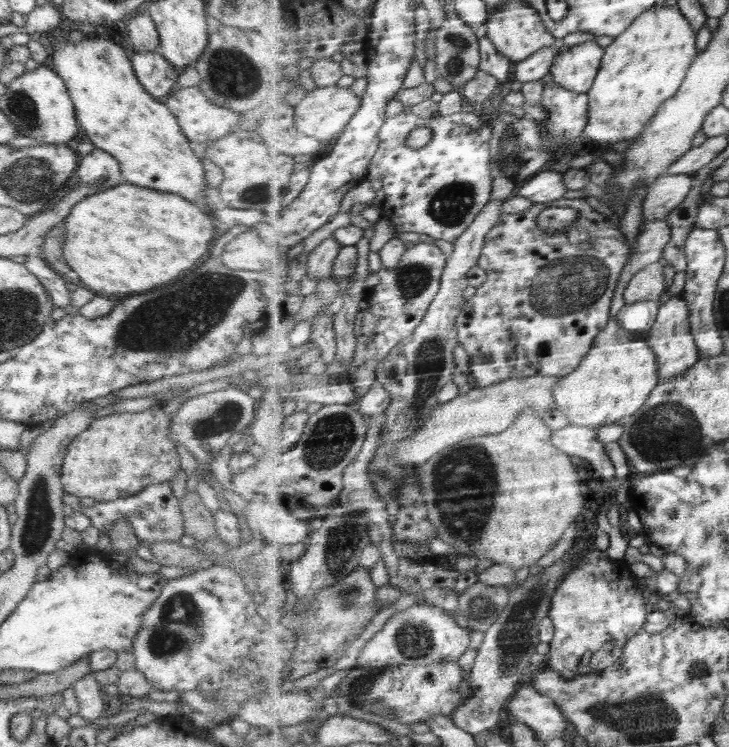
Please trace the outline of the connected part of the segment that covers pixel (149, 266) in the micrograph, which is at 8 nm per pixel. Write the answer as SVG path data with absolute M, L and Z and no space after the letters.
M120 182L120 186L116 186L116 188L110 188L110 190L106 190L106 192L100 192L100 194L94 194L94 196L88 196L88 198L84 198L78 201L78 204L76 204L71 209L70 214L68 214L68 217L66 217L64 220L66 233L64 233L64 245L62 245L62 253L64 255L67 266L73 272L76 272L76 274L78 274L78 278L82 280L82 284L84 284L86 288L94 290L96 294L112 294L112 296L116 298L114 294L134 294L134 292L146 292L146 290L150 290L150 288L154 288L154 286L158 286L158 284L164 284L164 282L168 282L168 280L174 280L174 278L176 278L176 276L180 276L180 274L182 274L184 270L190 270L192 266L196 266L196 264L198 264L198 262L202 260L202 256L204 256L204 254L208 253L208 248L212 248L212 244L217 238L218 231L215 226L215 221L210 220L210 218L208 218L208 214L210 214L210 212L206 212L206 209L198 205L190 204L188 200L184 199L183 197L177 196L176 194L170 194L170 192L154 192L154 190L150 190L150 188L138 188L138 186L132 186L132 184Z

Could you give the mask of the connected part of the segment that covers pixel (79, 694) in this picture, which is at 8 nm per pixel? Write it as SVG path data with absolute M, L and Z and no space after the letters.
M86 673L86 676L80 678L71 688L78 700L78 715L86 721L100 719L106 706L102 700L102 686L94 679L94 674Z

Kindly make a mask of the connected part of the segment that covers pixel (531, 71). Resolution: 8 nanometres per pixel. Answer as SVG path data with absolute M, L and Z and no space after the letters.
M557 39L554 46L544 48L543 51L536 52L526 60L517 63L515 76L523 84L549 78L551 70L555 65L555 60L560 51L566 46L565 39Z

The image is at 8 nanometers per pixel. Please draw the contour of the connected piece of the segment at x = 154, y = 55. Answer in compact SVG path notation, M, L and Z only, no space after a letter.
M159 50L145 53L131 52L129 59L136 78L144 90L155 99L163 101L177 87L178 72Z

